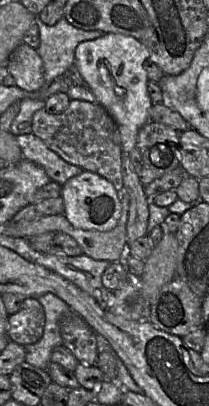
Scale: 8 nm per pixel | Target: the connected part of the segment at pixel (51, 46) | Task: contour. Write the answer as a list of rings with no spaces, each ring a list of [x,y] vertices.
[[[36,16],[39,28],[40,46],[37,51],[43,61],[46,85],[63,75],[75,62],[75,49],[83,41],[104,36],[100,30],[83,30],[72,26],[64,17],[55,25],[42,23]]]

